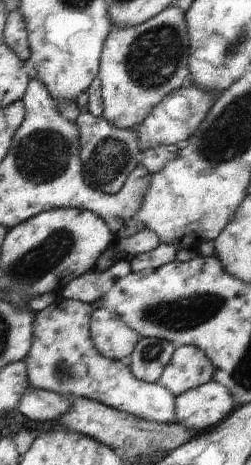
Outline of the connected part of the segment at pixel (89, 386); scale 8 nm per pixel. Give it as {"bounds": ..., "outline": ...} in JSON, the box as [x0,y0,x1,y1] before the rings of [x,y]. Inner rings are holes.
{"bounds":[23,297,177,423],"outline":[[[57,297],[55,302],[35,314],[34,325],[32,325],[32,331],[34,331],[32,345],[28,355],[23,359],[27,369],[29,385],[36,389],[58,393],[58,395],[91,399],[102,403],[102,405],[113,407],[118,411],[130,413],[130,415],[135,415],[140,419],[146,419],[146,421],[177,423],[176,410],[174,409],[175,395],[172,395],[168,389],[162,387],[158,382],[148,383],[134,377],[127,360],[108,359],[100,355],[100,352],[94,347],[89,329],[90,316],[93,311],[92,304]],[[80,365],[86,365],[86,369],[88,369],[86,375],[80,378],[68,376],[68,369],[80,367]]]}

